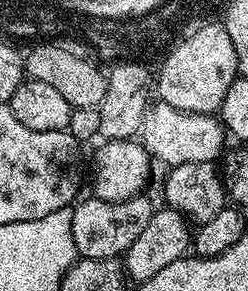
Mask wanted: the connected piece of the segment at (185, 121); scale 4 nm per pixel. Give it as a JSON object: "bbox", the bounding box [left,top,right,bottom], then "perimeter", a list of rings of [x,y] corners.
{"bbox":[139,100,227,168],"perimeter":[[[160,100],[154,101],[146,110],[139,138],[150,155],[157,162],[166,162],[165,166],[169,168],[200,161],[216,163],[227,150],[227,131],[214,115],[183,112]]]}

